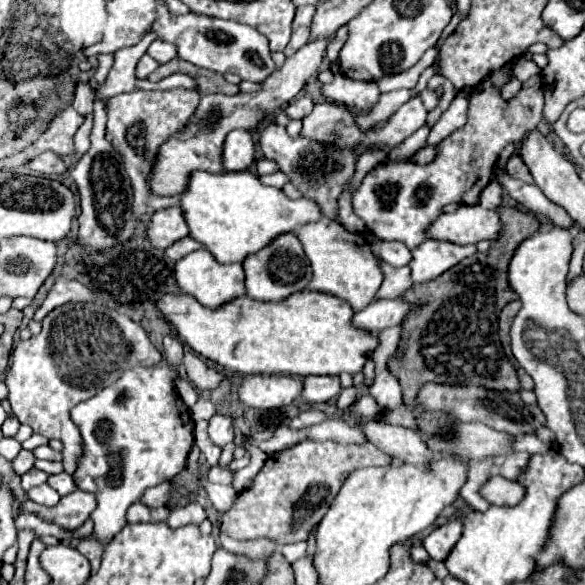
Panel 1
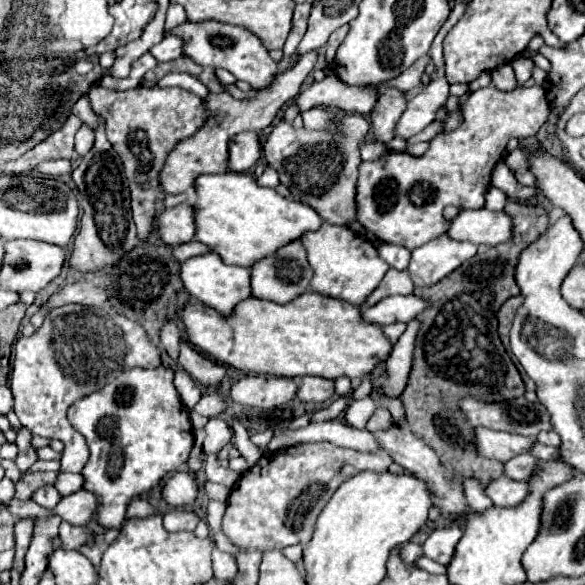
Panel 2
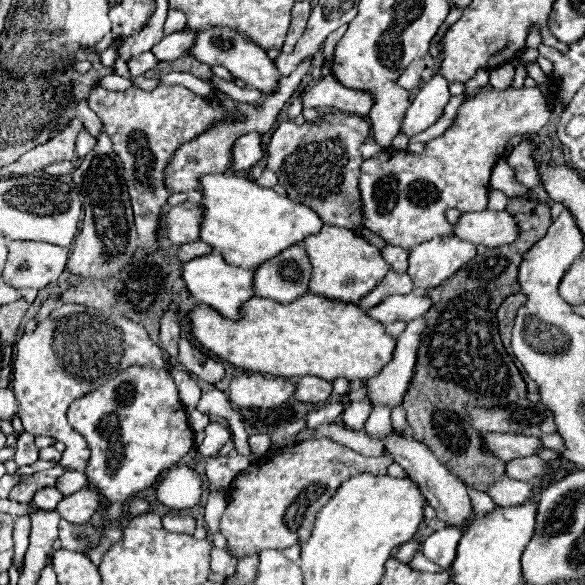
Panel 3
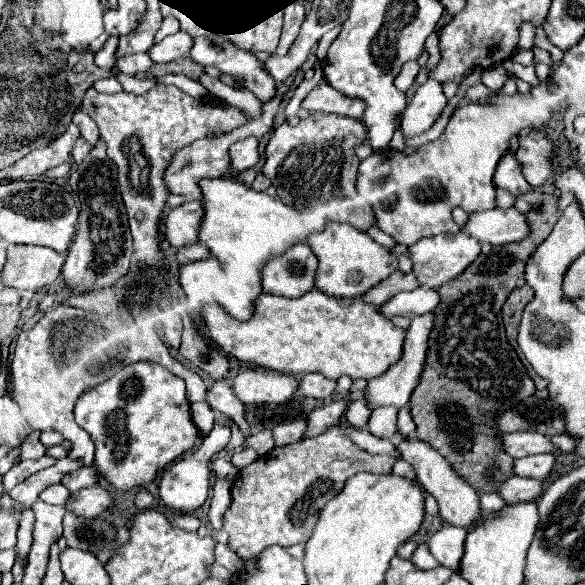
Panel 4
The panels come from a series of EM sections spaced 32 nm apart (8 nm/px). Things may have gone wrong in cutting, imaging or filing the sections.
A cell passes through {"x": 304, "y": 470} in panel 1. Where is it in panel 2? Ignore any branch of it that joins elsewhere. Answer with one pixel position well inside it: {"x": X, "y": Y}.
{"x": 275, "y": 505}

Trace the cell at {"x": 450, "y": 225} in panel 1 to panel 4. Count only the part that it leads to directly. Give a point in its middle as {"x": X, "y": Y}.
{"x": 497, "y": 227}

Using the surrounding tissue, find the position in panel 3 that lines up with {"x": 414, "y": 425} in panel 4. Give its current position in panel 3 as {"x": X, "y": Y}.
{"x": 409, "y": 428}

